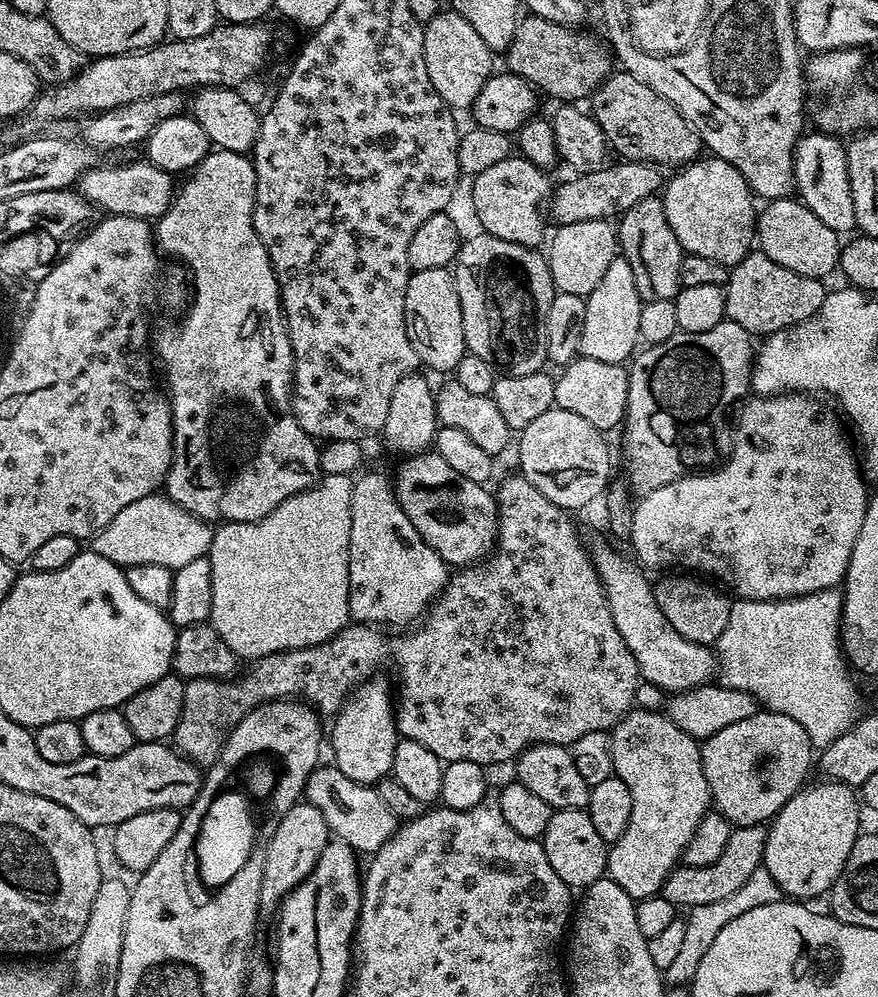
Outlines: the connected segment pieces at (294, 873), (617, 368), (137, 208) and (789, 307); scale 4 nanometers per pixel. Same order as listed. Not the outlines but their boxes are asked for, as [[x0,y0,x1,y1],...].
[[260,803,330,910],[555,356,628,433],[78,158,173,222],[724,250,829,338]]

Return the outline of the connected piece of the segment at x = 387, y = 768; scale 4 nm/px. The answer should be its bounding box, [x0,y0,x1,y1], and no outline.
[331,680,398,786]

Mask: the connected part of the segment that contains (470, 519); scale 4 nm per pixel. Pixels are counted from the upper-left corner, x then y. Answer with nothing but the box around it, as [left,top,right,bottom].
[394,450,500,566]

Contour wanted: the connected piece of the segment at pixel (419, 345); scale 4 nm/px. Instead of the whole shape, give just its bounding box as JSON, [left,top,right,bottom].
[406,268,468,373]

